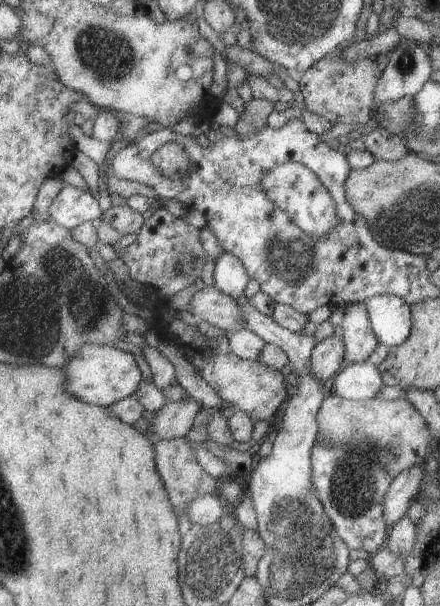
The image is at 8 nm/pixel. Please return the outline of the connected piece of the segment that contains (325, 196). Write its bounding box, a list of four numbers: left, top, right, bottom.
[260,162,340,238]

